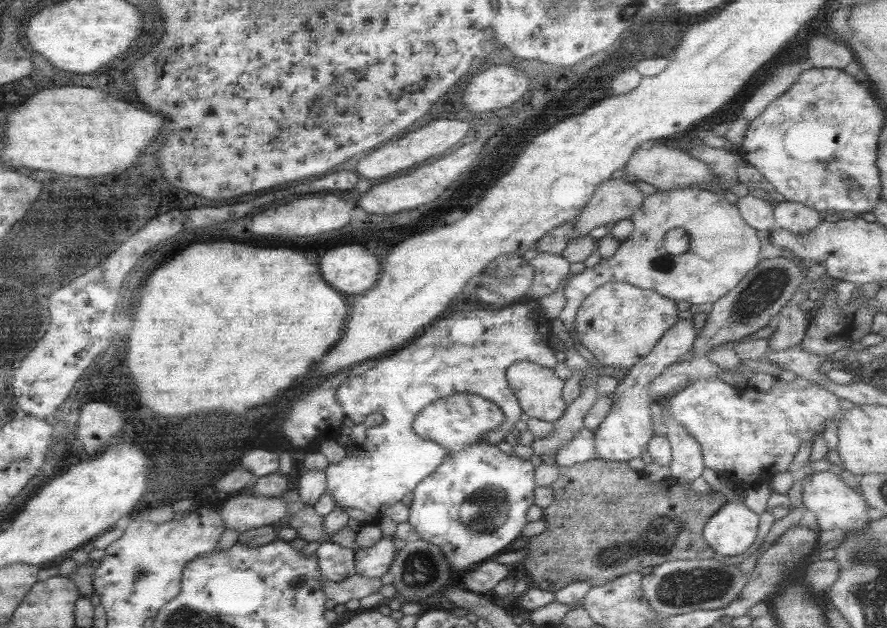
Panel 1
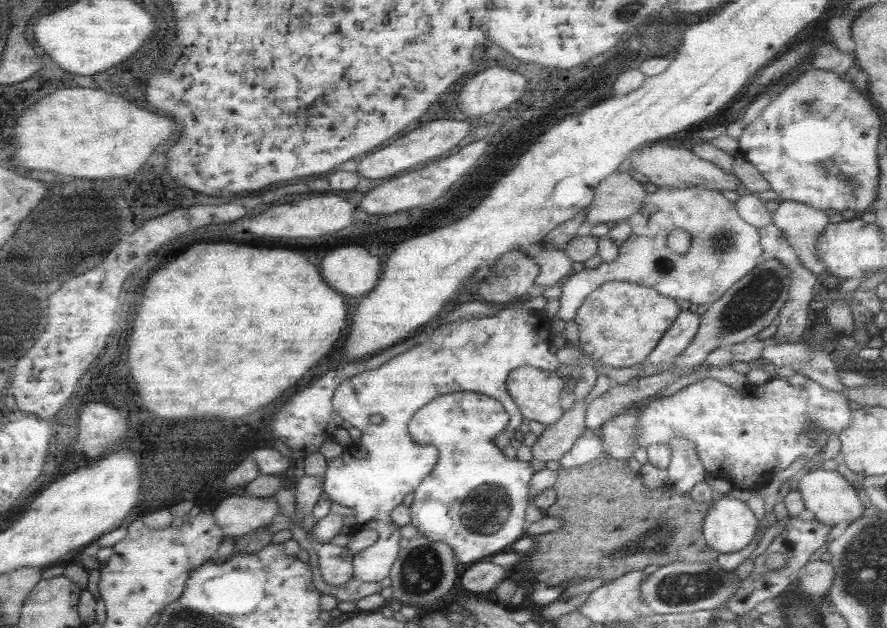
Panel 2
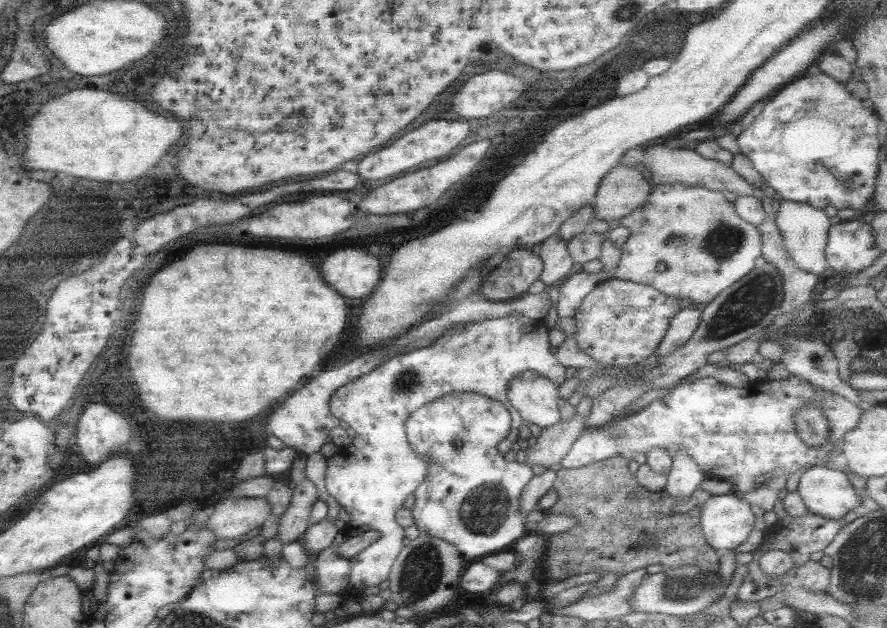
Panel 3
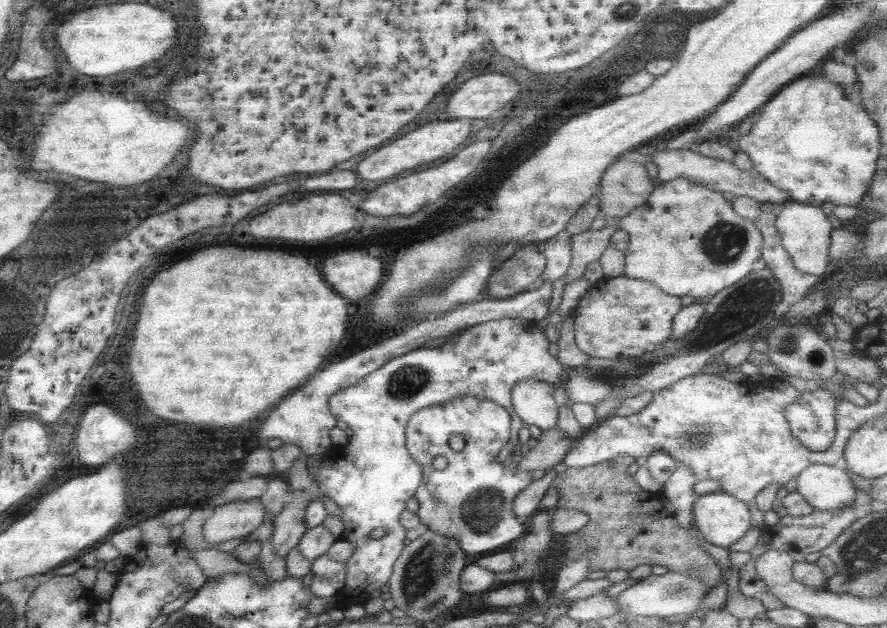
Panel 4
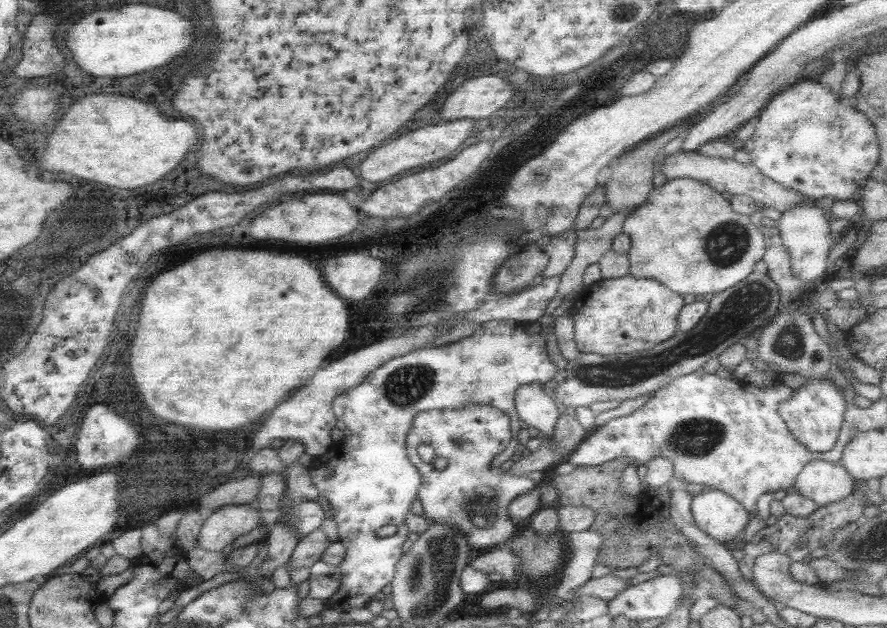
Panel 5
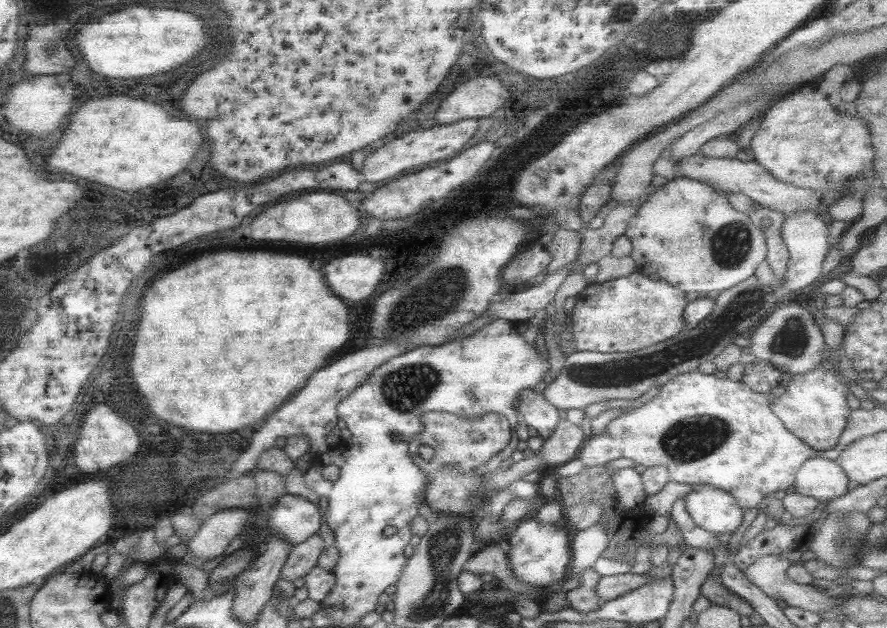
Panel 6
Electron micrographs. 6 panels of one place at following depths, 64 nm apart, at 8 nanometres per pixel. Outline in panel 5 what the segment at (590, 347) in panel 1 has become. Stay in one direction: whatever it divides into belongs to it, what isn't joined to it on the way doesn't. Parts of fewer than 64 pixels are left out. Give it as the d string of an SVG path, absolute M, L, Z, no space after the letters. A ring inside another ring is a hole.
M627 274L583 285L572 295L567 312L572 318L577 350L611 356L647 350L670 338L676 333L675 317L683 305L681 294L671 292L659 282Z

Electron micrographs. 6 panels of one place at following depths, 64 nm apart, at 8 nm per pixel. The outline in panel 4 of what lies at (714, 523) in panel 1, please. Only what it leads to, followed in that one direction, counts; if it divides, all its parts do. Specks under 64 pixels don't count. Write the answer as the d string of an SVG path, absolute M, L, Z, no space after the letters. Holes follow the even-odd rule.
M717 491L696 497L692 520L707 542L727 549L750 529L751 517L745 502Z

